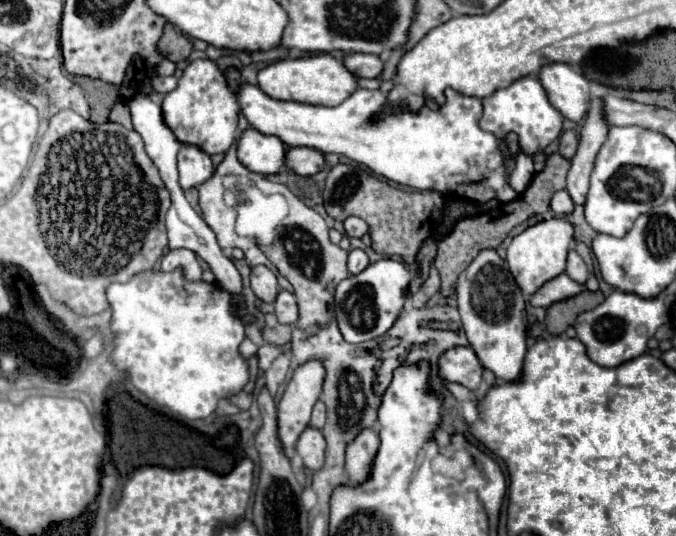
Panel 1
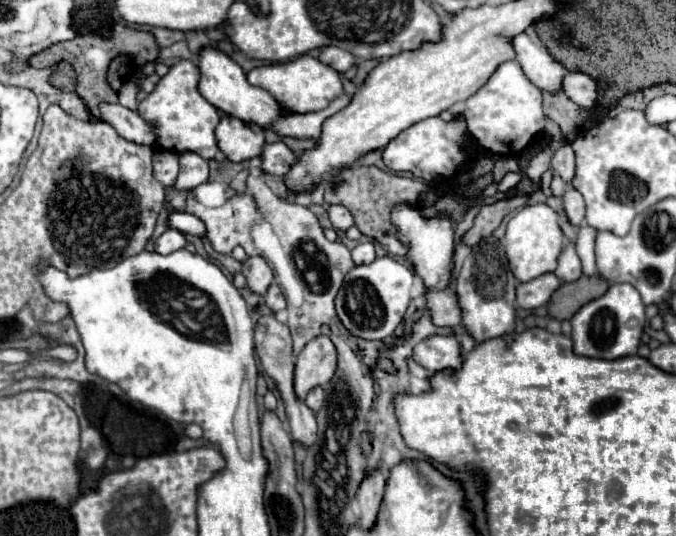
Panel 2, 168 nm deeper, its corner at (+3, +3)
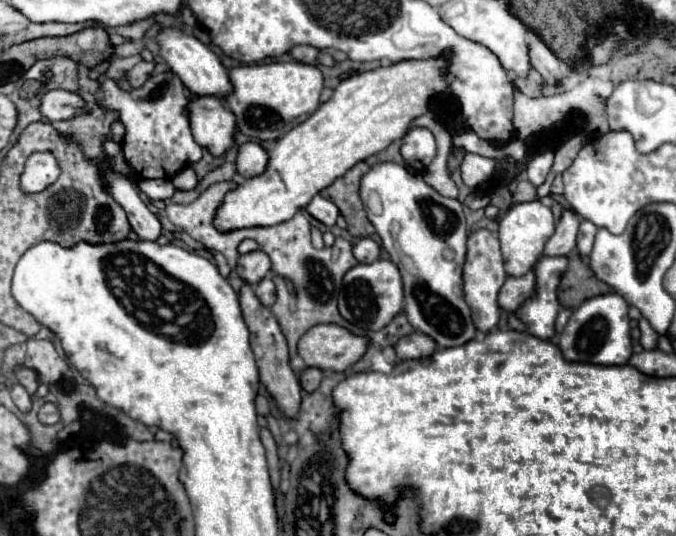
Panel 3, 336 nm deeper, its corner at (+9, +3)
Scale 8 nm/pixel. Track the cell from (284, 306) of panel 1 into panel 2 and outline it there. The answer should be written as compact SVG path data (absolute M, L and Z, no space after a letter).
M271 285L269 287L269 291L265 293L265 303L267 303L267 307L273 311L273 313L277 313L277 311L283 311L285 307L287 307L287 301L285 301L285 295L283 295L283 291L279 289L279 285Z

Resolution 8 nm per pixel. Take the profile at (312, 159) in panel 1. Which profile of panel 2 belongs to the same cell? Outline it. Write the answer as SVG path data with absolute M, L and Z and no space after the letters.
M267 143L263 153L261 153L261 169L267 171L269 175L279 175L285 177L289 169L297 163L297 155L283 143Z

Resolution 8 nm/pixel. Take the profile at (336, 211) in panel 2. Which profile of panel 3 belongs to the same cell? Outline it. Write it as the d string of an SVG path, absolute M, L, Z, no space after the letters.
M315 195L315 197L309 201L307 211L309 211L315 219L319 219L321 223L325 223L327 227L335 225L337 215L339 215L339 209L335 207L335 203L329 201L329 199L325 199L325 197L321 197L321 195Z

